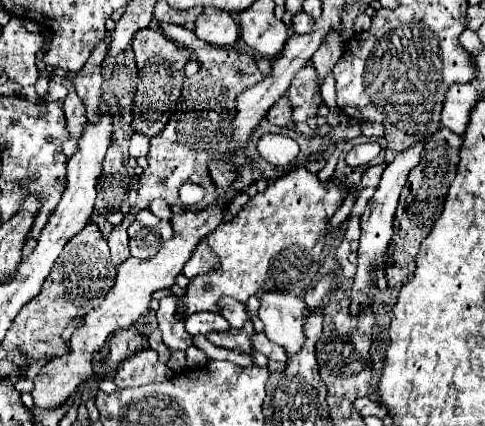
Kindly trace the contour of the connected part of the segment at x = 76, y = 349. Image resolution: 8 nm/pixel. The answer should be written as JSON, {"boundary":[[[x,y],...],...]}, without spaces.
{"boundary":[[[221,197],[219,203],[203,209],[203,211],[173,215],[171,225],[175,227],[175,235],[173,235],[173,239],[169,239],[163,245],[161,253],[157,253],[153,259],[147,259],[147,261],[129,257],[127,261],[123,261],[117,267],[115,285],[107,293],[105,301],[95,311],[91,311],[89,315],[85,315],[83,321],[81,321],[81,325],[73,331],[73,337],[71,337],[71,353],[51,359],[39,371],[39,375],[33,379],[35,387],[33,387],[31,395],[33,395],[35,405],[39,405],[39,407],[57,407],[59,403],[63,403],[67,397],[71,397],[77,391],[77,383],[95,381],[93,353],[95,351],[101,351],[103,345],[107,343],[107,339],[115,331],[129,329],[131,325],[135,325],[137,319],[149,309],[149,301],[151,301],[151,295],[155,291],[167,289],[167,287],[173,287],[175,285],[175,277],[181,273],[183,265],[187,263],[187,257],[191,257],[191,251],[195,249],[195,243],[199,243],[199,239],[205,239],[223,221],[225,207],[227,207],[227,201]]]}

